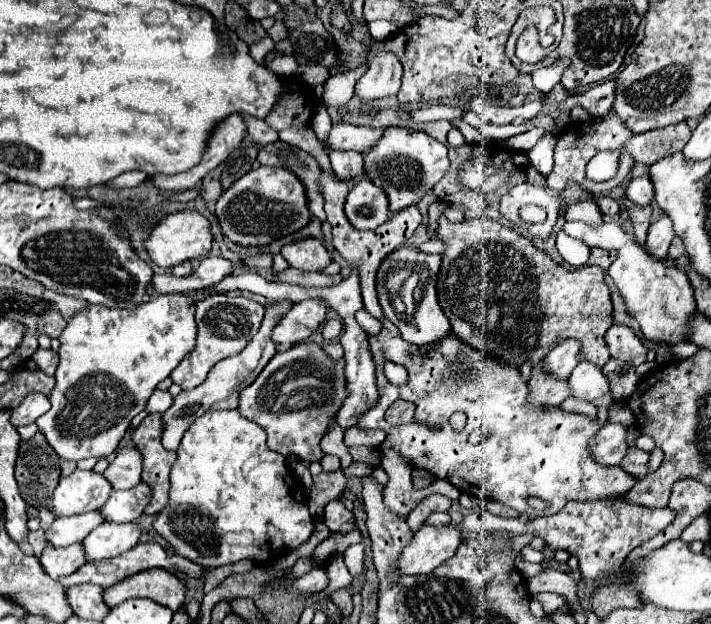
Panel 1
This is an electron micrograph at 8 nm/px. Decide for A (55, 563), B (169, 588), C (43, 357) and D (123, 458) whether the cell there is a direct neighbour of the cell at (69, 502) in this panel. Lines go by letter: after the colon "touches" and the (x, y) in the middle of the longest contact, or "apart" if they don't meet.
A: apart
B: apart
C: apart
D: touches (107, 481)

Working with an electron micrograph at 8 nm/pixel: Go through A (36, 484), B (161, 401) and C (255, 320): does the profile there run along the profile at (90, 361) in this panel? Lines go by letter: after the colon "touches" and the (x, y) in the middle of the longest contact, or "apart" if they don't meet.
A: touches (49, 444)
B: touches (148, 399)
C: touches (194, 340)

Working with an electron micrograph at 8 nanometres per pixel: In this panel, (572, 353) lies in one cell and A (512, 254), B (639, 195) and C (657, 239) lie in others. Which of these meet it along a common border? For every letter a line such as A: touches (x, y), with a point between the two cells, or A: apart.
A: touches (562, 343)
B: apart
C: apart

